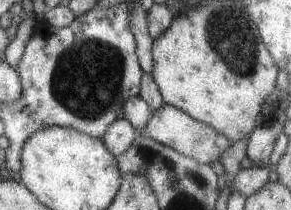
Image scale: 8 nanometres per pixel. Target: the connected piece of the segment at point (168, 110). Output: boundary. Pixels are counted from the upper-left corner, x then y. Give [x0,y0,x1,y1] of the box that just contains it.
[139,104,233,165]

